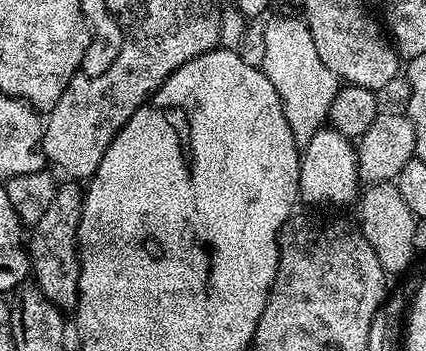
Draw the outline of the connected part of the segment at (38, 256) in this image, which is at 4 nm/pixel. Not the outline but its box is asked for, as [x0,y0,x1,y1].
[25,183,85,310]

